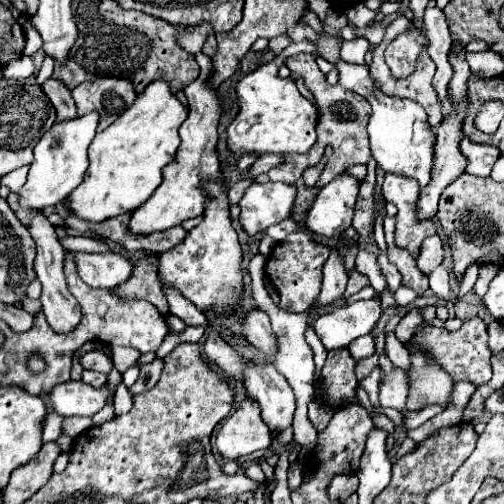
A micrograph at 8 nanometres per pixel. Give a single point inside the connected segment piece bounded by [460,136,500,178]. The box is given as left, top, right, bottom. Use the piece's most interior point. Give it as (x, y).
(481, 158)

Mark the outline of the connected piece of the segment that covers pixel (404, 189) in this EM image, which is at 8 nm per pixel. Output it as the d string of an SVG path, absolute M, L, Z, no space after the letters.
M386 174L382 194L388 202L396 204L396 240L398 248L410 252L414 258L420 256L420 246L424 238L436 236L436 224L432 218L418 218L418 184L404 176Z

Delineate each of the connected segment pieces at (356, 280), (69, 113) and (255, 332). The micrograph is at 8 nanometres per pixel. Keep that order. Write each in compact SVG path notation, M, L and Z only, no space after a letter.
M350 270L350 282L348 282L348 288L346 288L344 296L348 298L350 294L356 294L356 292L358 292L360 288L364 288L364 286L368 286L368 278L366 278L364 274L356 272L356 270Z
M48 78L48 80L42 84L42 90L46 92L46 96L50 98L52 106L56 108L58 120L74 118L74 116L76 116L76 104L74 104L74 98L72 98L72 90L66 88L60 80Z
M250 310L242 320L242 332L246 336L248 342L252 342L254 346L262 348L264 352L272 352L274 350L274 334L270 328L270 320L262 310Z

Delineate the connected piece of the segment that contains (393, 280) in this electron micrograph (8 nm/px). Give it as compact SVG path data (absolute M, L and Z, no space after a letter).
M380 254L380 256L378 256L378 266L380 266L380 272L382 272L384 278L386 278L384 290L396 292L396 290L400 288L400 284L402 284L402 276L400 276L400 272L396 270L396 266L388 262L386 254Z

